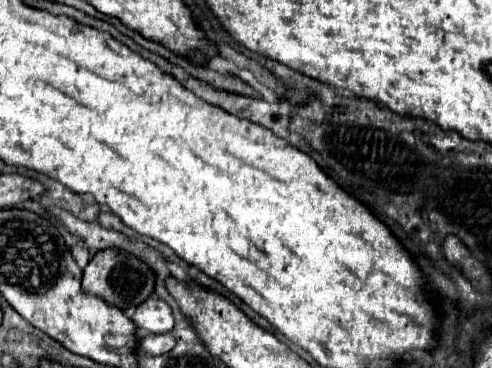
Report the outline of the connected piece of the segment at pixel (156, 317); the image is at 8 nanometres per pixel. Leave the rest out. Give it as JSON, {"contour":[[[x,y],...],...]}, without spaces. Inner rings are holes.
{"contour":[[[155,295],[141,303],[141,307],[135,309],[131,319],[143,333],[169,333],[175,323],[171,307]]]}

